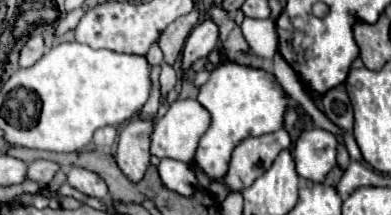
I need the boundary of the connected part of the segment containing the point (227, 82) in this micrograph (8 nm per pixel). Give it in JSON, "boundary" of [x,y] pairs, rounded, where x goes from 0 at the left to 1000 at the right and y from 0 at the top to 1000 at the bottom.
{"boundary":[[[570,293],[555,312],[540,340],[540,367],[514,405],[504,470],[535,507],[540,591],[509,656],[499,758],[550,842],[581,795],[581,730],[591,721],[601,656],[724,600],[724,544],[739,498],[739,442],[693,330],[611,293]]]}

